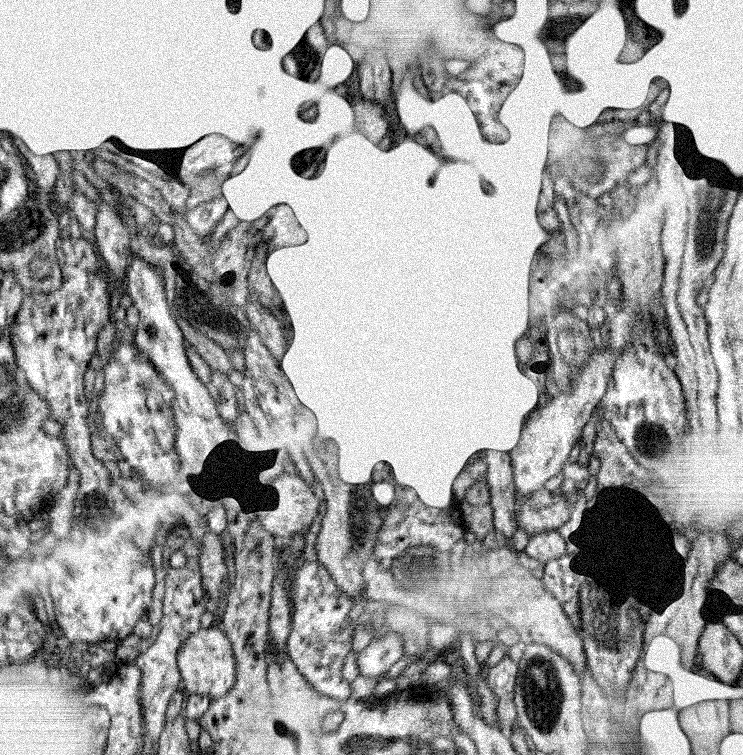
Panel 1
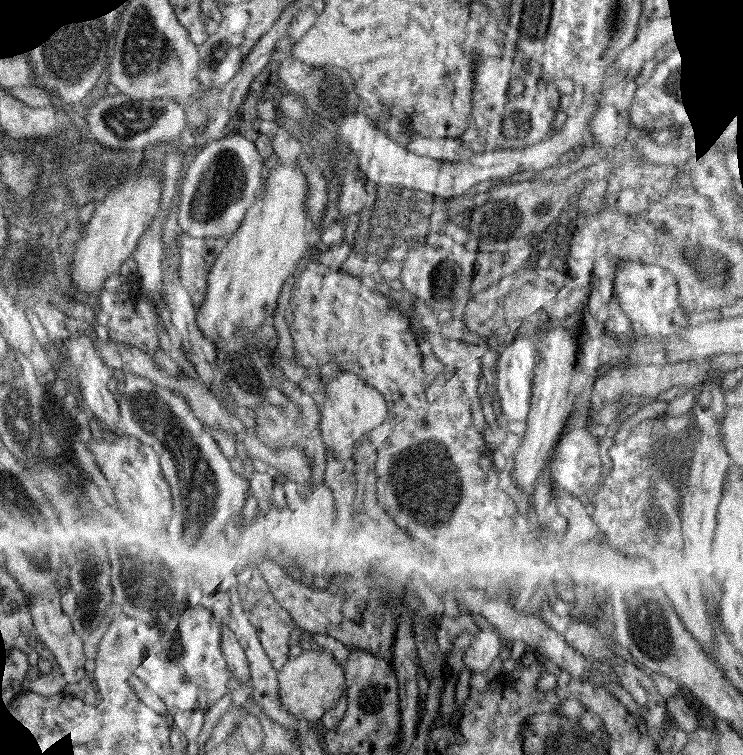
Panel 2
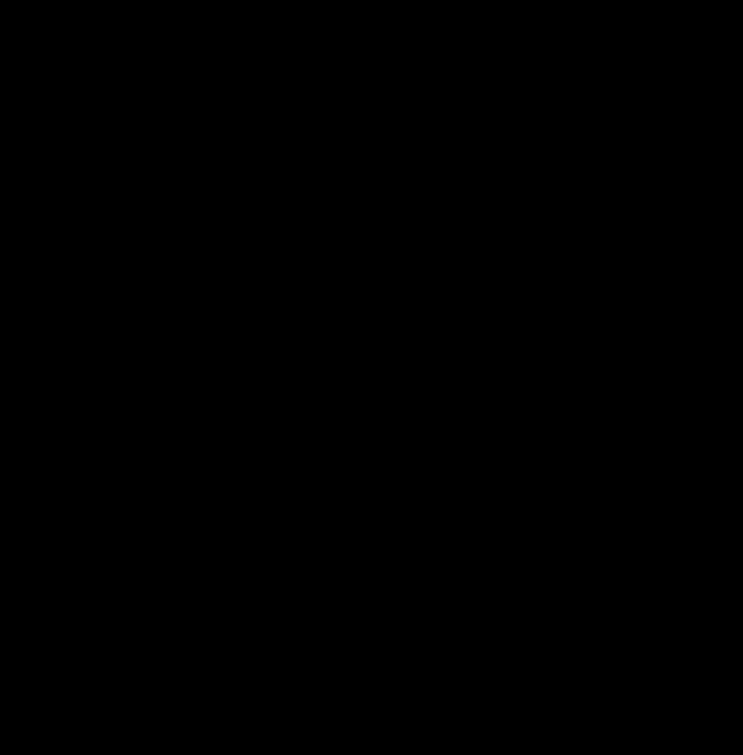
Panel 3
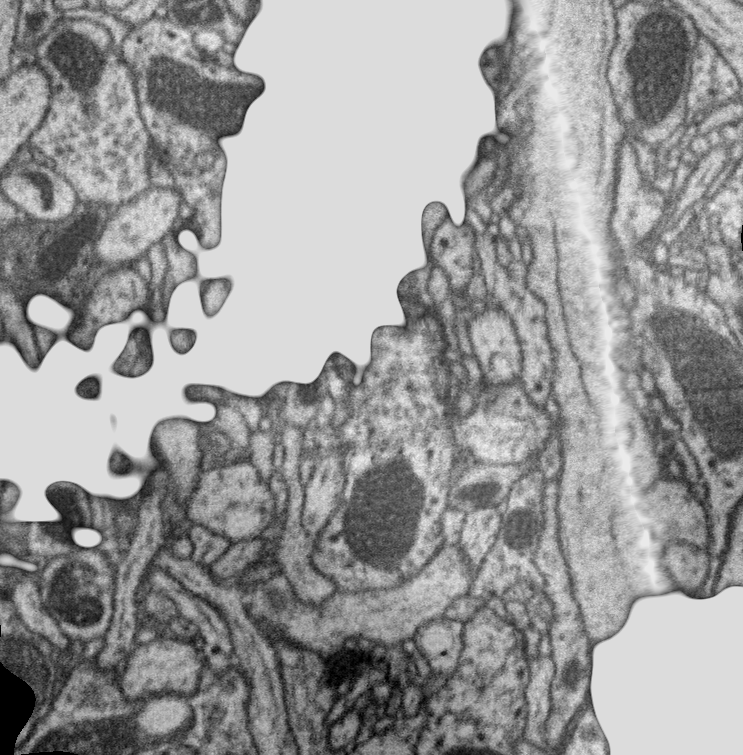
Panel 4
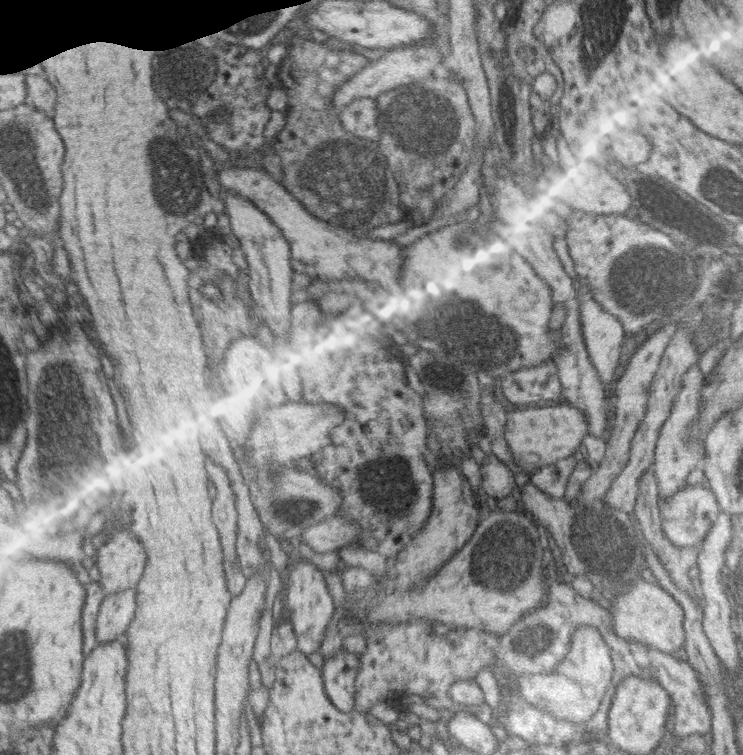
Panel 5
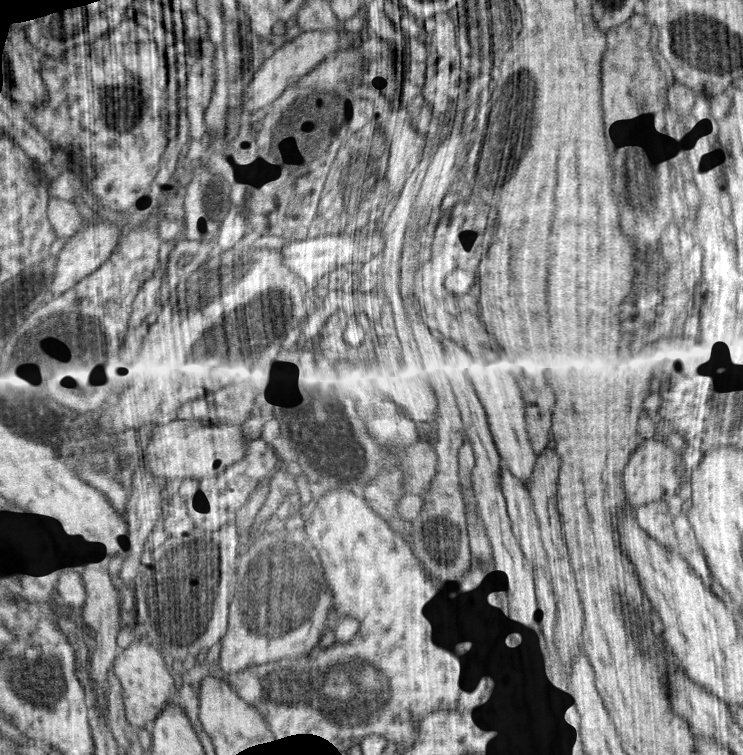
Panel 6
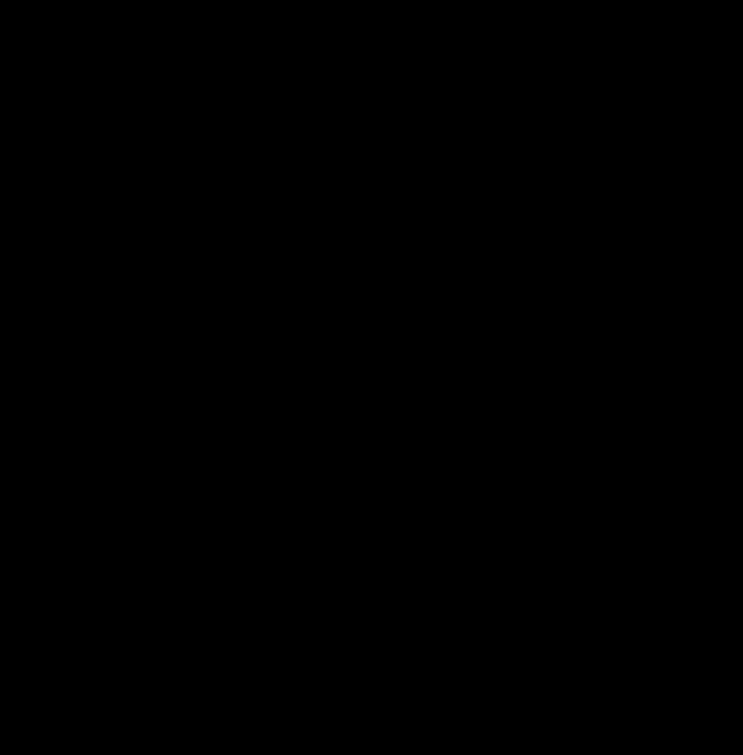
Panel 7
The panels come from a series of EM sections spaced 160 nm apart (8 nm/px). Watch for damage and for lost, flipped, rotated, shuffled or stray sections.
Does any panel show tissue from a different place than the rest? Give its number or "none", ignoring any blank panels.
none

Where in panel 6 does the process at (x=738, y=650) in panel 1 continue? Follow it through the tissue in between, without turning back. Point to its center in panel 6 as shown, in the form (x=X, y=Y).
(x=656, y=519)

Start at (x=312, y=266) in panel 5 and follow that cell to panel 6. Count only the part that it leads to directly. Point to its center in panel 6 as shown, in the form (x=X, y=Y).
(x=314, y=259)

